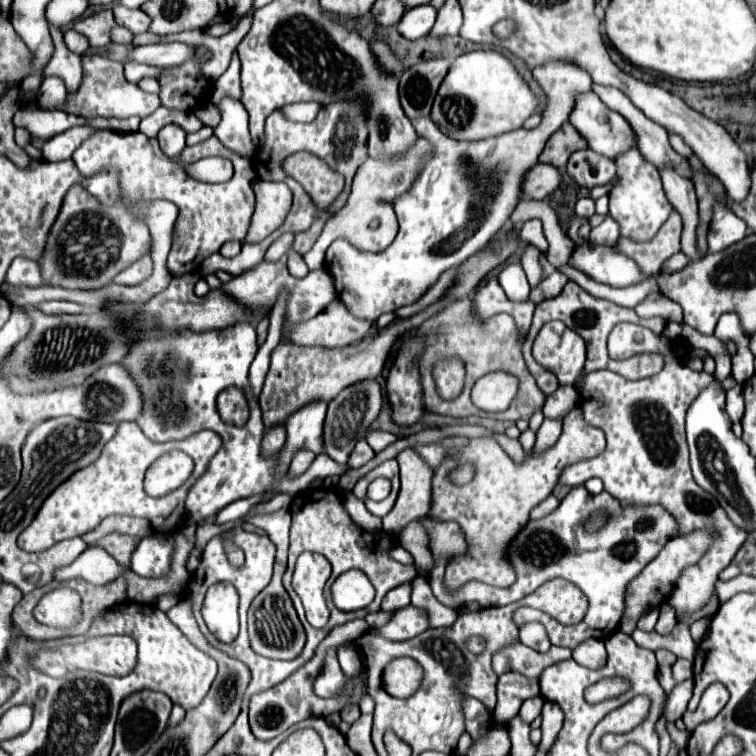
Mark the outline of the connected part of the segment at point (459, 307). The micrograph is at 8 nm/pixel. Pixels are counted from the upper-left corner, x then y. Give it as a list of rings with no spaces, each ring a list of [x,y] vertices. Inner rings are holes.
[[[467,297],[467,299],[459,299],[459,303],[451,303],[451,307],[447,307],[447,311],[441,311],[439,315],[435,315],[435,319],[429,319],[419,329],[421,331],[417,333],[417,337],[423,341],[423,355],[419,355],[417,367],[421,373],[423,403],[425,403],[427,411],[433,411],[439,415],[449,415],[449,417],[479,415],[479,417],[493,417],[493,419],[501,419],[501,421],[517,421],[517,419],[529,419],[537,409],[543,407],[545,393],[537,387],[535,379],[531,377],[531,373],[525,365],[525,359],[521,355],[521,333],[519,333],[515,321],[511,319],[511,315],[501,313],[501,315],[489,317],[487,321],[481,321],[475,315],[473,301]],[[443,355],[455,355],[455,357],[463,359],[465,367],[467,367],[465,389],[457,399],[451,399],[451,401],[439,399],[439,395],[435,393],[435,387],[431,385],[431,363],[435,363],[435,359],[443,359]],[[491,371],[505,371],[505,373],[519,377],[519,395],[515,397],[515,401],[511,403],[507,413],[481,411],[469,399],[473,383]]]

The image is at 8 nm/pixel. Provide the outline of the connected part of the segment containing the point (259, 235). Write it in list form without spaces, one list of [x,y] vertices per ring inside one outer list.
[[[257,179],[253,183],[253,191],[257,197],[257,207],[251,219],[251,231],[245,239],[251,243],[265,239],[284,223],[293,200],[291,189],[285,183]]]

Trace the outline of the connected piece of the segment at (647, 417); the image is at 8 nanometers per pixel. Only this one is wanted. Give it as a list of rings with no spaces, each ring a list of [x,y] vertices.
[[[619,323],[609,335],[611,359],[629,359],[639,353],[661,353],[665,357],[663,371],[641,381],[627,381],[613,371],[593,371],[583,379],[581,409],[591,425],[605,431],[607,447],[597,457],[573,463],[563,469],[559,485],[577,487],[591,477],[599,477],[605,485],[605,491],[619,499],[623,507],[661,505],[675,517],[679,535],[689,535],[697,529],[715,531],[711,547],[705,551],[699,563],[683,569],[669,597],[669,603],[675,605],[677,613],[697,611],[697,607],[703,607],[703,603],[707,603],[709,595],[715,591],[717,575],[731,563],[747,539],[747,531],[731,523],[717,499],[695,483],[689,469],[685,411],[693,403],[695,395],[699,395],[699,391],[711,383],[711,375],[705,371],[693,371],[681,363],[673,355],[665,337],[653,335],[649,329],[635,323]]]

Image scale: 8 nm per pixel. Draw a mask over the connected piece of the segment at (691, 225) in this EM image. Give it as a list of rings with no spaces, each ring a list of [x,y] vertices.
[[[663,171],[663,189],[669,203],[681,213],[683,217],[683,233],[681,233],[681,251],[691,259],[697,261],[703,257],[703,251],[697,245],[697,227],[699,227],[699,201],[693,183],[687,179],[679,179],[671,175],[671,171]]]

